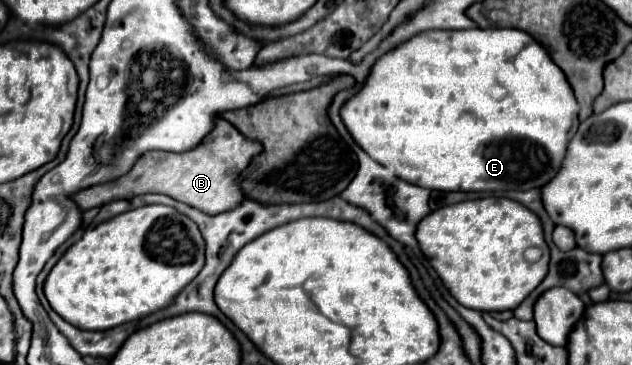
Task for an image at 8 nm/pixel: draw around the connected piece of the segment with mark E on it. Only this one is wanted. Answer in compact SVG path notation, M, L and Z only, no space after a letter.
M467 28L467 30L425 30L393 50L385 52L381 58L375 60L363 88L351 96L341 106L341 120L353 140L381 166L393 168L395 176L427 188L427 190L441 190L441 192L505 192L505 190L531 190L545 186L559 170L561 158L565 156L565 144L573 138L579 120L577 120L577 100L569 90L569 82L563 76L561 68L549 58L547 50L535 42L529 34L517 28Z

